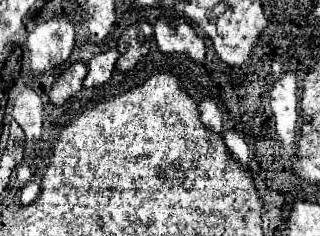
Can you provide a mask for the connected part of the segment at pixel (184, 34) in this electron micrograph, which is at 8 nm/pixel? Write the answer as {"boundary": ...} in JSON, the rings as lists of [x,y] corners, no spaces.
{"boundary":[[[161,18],[155,24],[155,42],[163,54],[185,54],[195,64],[203,64],[205,60],[205,44],[203,38],[183,20],[165,20]]]}

